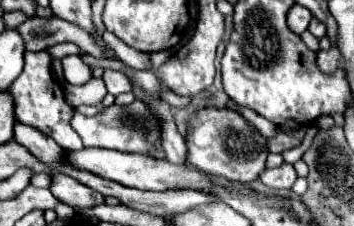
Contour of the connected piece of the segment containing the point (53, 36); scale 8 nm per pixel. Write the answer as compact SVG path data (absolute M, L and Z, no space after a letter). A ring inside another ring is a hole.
M52 17L52 19L28 19L16 27L20 37L24 39L26 51L44 51L50 45L58 45L64 41L78 43L86 53L100 57L100 59L114 59L114 55L104 53L102 47L76 23Z

